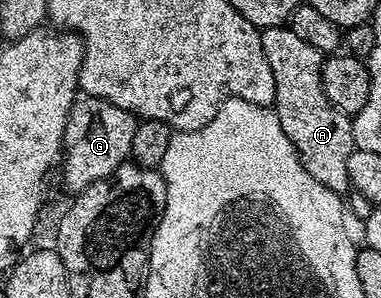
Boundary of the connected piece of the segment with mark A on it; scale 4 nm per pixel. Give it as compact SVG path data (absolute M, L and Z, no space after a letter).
M289 25L267 26L261 31L262 47L268 56L268 68L272 68L272 76L276 80L273 109L276 111L284 132L293 140L298 153L309 174L314 177L324 188L328 188L339 196L345 195L351 189L350 169L348 160L350 153L355 150L354 123L351 115L338 110L328 100L322 87L322 64L324 54L312 47L307 41L296 36Z

